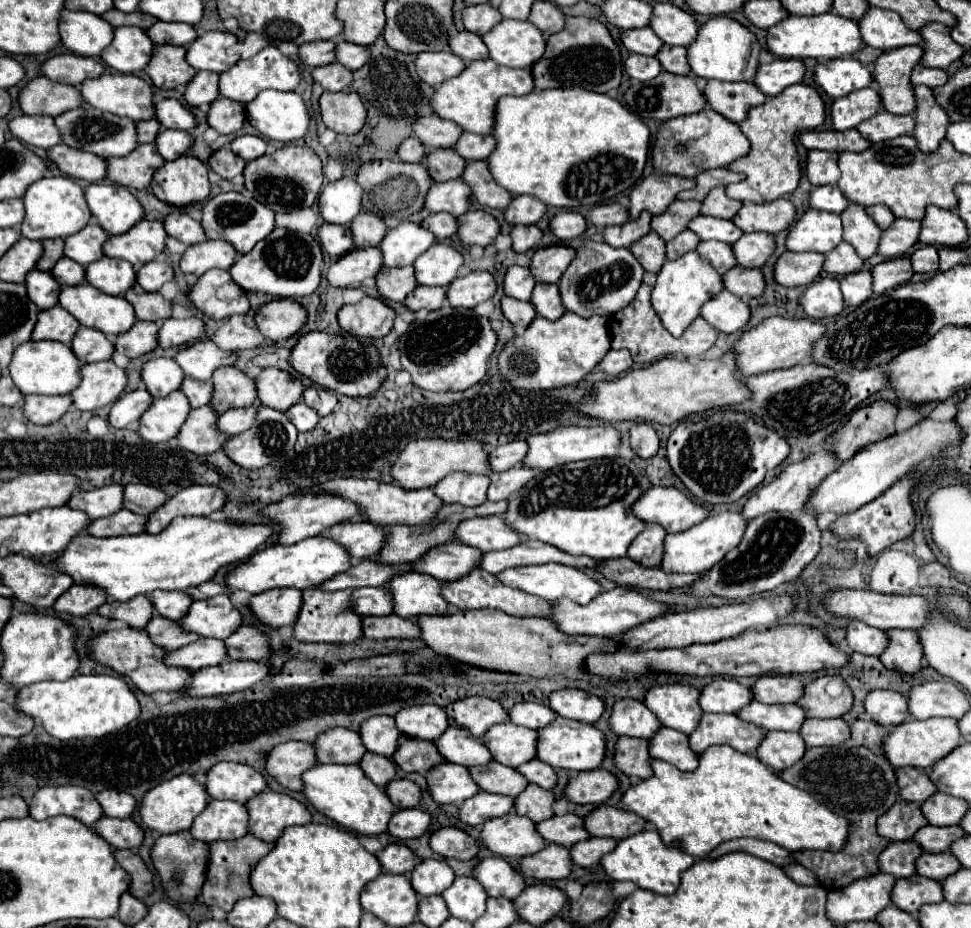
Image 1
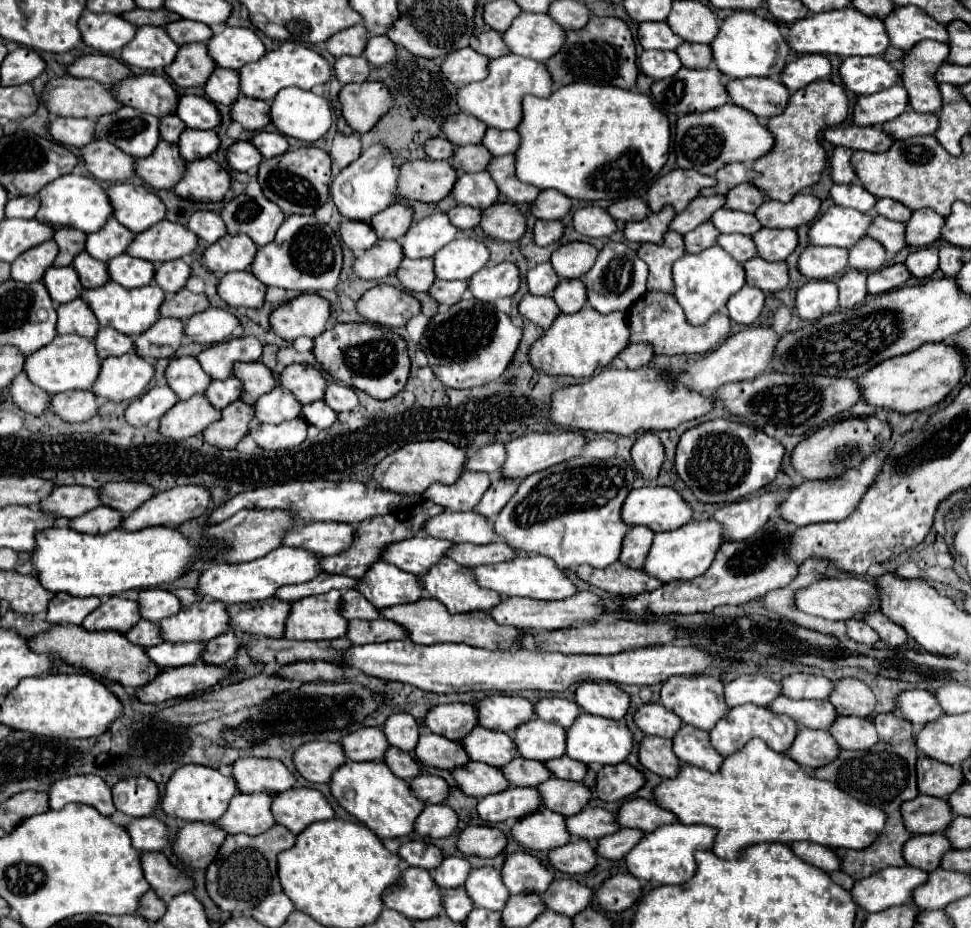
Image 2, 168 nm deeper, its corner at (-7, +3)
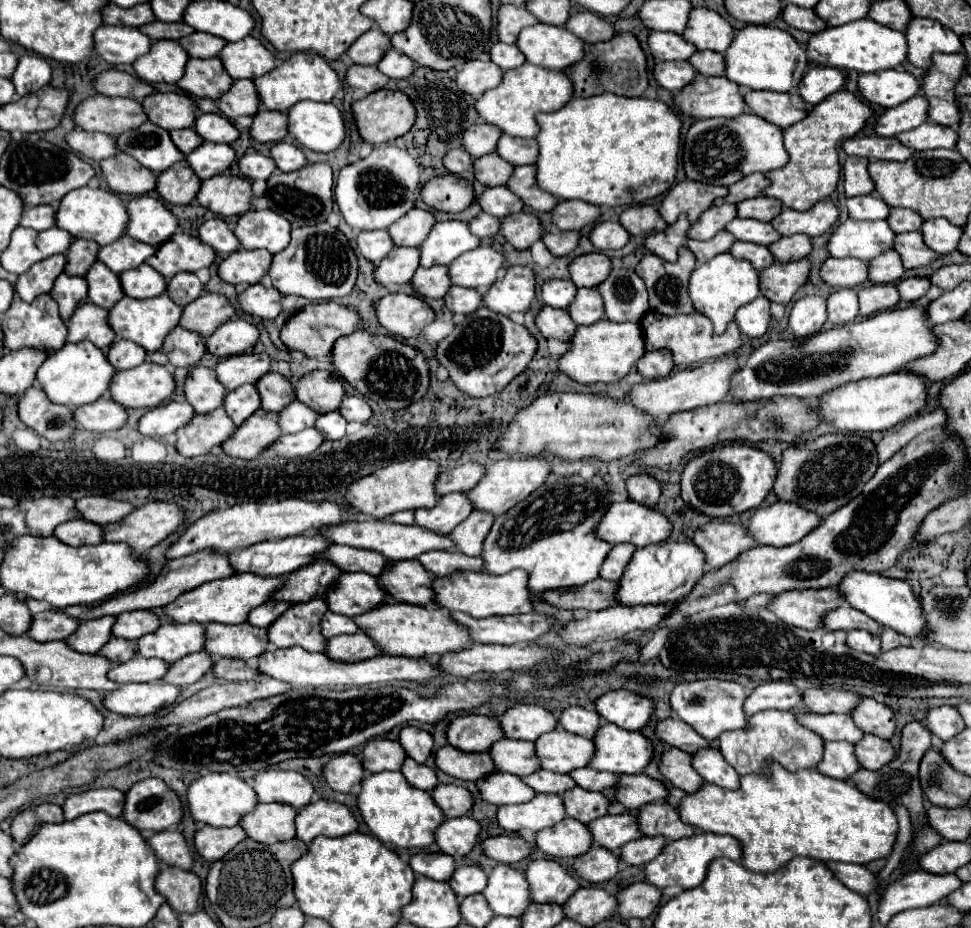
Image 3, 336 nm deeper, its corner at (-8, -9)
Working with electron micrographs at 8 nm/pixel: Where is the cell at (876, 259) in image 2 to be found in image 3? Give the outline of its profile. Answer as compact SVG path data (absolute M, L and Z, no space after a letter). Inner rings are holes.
M892 250L892 252L884 252L884 256L876 256L872 258L872 262L868 262L868 280L872 280L874 284L888 284L888 282L896 282L900 280L904 274L900 256Z

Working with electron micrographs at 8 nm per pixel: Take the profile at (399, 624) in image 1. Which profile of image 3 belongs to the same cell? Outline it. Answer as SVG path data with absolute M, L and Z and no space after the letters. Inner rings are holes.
M356 632L356 634L350 634L350 636L334 636L334 638L330 638L326 654L330 658L334 658L334 660L358 662L358 660L374 658L374 656L382 654L382 650L374 644L374 640L368 634Z

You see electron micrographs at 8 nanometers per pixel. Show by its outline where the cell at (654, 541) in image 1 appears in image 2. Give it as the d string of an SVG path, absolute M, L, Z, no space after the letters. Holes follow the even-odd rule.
M633 526L623 538L619 562L625 564L627 568L641 568L647 556L647 548L651 548L651 540L653 540L653 532L649 528Z

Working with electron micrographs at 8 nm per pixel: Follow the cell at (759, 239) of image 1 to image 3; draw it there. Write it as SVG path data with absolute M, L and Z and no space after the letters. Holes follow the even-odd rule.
M794 234L794 236L788 236L788 238L780 238L776 242L772 242L768 246L768 250L772 252L774 260L776 262L792 262L792 260L802 260L808 256L808 252L812 250L812 244L810 244L810 238L806 234Z

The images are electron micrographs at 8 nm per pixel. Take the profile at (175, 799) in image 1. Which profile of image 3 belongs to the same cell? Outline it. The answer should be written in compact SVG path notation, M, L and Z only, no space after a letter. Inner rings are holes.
M216 772L202 774L188 786L188 792L186 792L186 806L192 814L192 820L208 826L216 826L216 828L236 826L238 820L246 812L250 812L256 804L258 804L256 792L236 774L216 774Z

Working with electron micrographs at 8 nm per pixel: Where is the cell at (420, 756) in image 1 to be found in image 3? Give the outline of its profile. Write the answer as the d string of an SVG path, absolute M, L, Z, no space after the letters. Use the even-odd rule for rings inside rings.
M444 746L440 750L436 750L434 754L434 762L436 768L440 768L442 772L446 772L448 776L460 778L460 780L480 780L482 776L494 772L494 764L488 752L462 752L454 746Z

